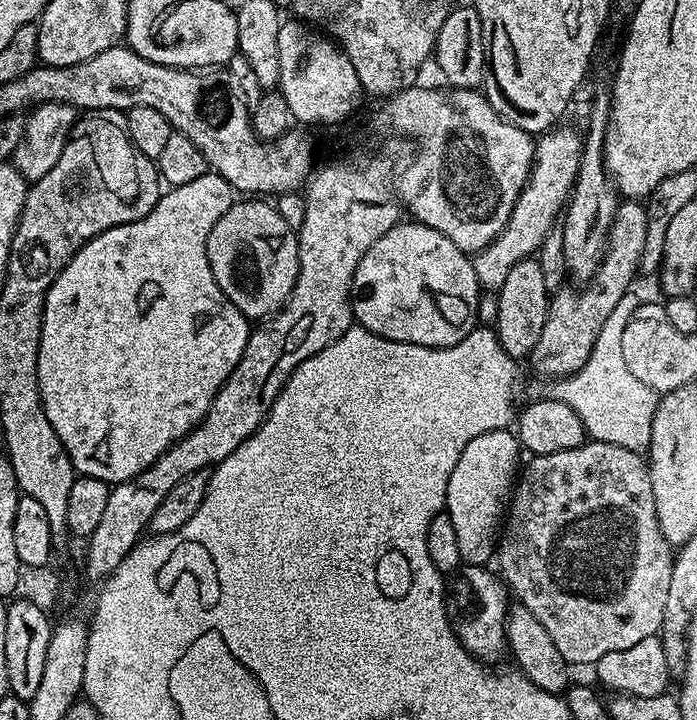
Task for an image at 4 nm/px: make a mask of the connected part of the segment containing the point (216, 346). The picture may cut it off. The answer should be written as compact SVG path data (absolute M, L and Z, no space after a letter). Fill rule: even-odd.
M209 170L198 182L186 182L186 186L177 188L169 187L161 195L154 210L146 214L146 218L114 226L83 244L74 258L70 258L70 262L66 262L66 266L54 278L44 299L42 330L38 342L38 390L46 418L50 418L50 426L54 426L66 454L72 460L72 467L79 475L105 480L109 486L115 486L146 470L171 444L177 444L204 419L218 390L226 382L226 378L230 378L234 366L238 366L246 350L250 321L228 301L226 294L222 294L218 282L214 282L206 254L206 242L210 230L214 230L214 222L218 222L218 218L222 218L222 214L230 210L232 203L234 190L226 182L226 178Z

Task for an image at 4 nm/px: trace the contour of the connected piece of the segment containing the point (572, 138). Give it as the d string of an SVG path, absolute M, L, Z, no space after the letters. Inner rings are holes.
M553 127L535 141L528 181L520 191L518 202L514 202L514 210L506 226L482 251L471 257L474 274L485 293L499 292L502 282L506 282L510 274L510 266L537 255L547 232L554 226L556 218L561 215L569 196L572 195L580 165L582 136L579 131L564 127Z

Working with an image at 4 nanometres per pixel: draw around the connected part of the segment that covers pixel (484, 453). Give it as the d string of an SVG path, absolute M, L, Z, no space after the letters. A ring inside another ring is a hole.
M508 428L478 434L478 438L473 438L466 450L458 454L458 462L454 470L450 470L444 506L450 522L454 522L458 554L464 564L484 566L489 563L487 560L491 556L493 559L497 555L498 537L514 491L520 456L522 457L520 441Z

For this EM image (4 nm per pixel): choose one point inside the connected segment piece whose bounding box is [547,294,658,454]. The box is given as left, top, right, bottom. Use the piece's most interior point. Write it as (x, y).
(614, 407)

